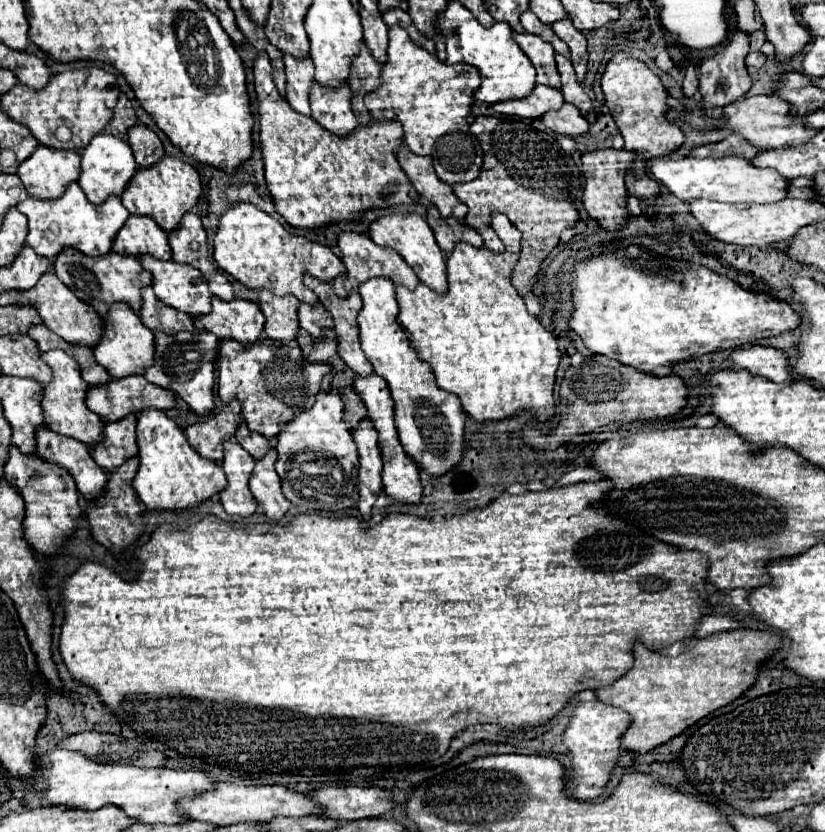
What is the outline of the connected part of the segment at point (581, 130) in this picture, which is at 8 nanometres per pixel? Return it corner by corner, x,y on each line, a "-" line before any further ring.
564,104
562,110
552,110
546,114
546,118
542,118
542,122
546,128
560,136
580,136
590,132
588,120
578,112
576,106
570,104

